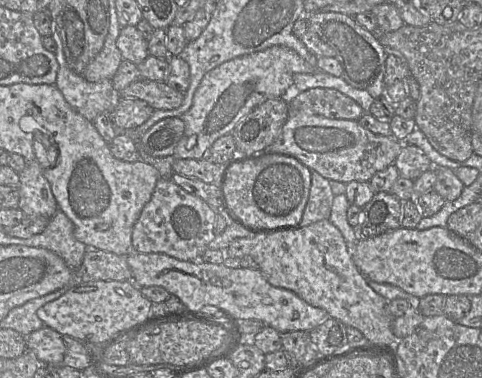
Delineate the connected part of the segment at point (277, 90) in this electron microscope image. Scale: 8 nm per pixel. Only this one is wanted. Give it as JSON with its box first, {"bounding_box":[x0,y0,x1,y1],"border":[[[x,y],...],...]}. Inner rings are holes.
{"bounding_box":[173,45,343,158],"border":[[[281,45],[231,59],[208,71],[194,93],[191,107],[180,117],[184,121],[185,130],[175,147],[173,157],[205,158],[211,145],[219,137],[230,133],[255,106],[269,98],[289,97],[292,94],[295,74],[316,71],[336,77],[343,73],[342,66],[335,57],[317,58],[314,67],[294,50]]]}

